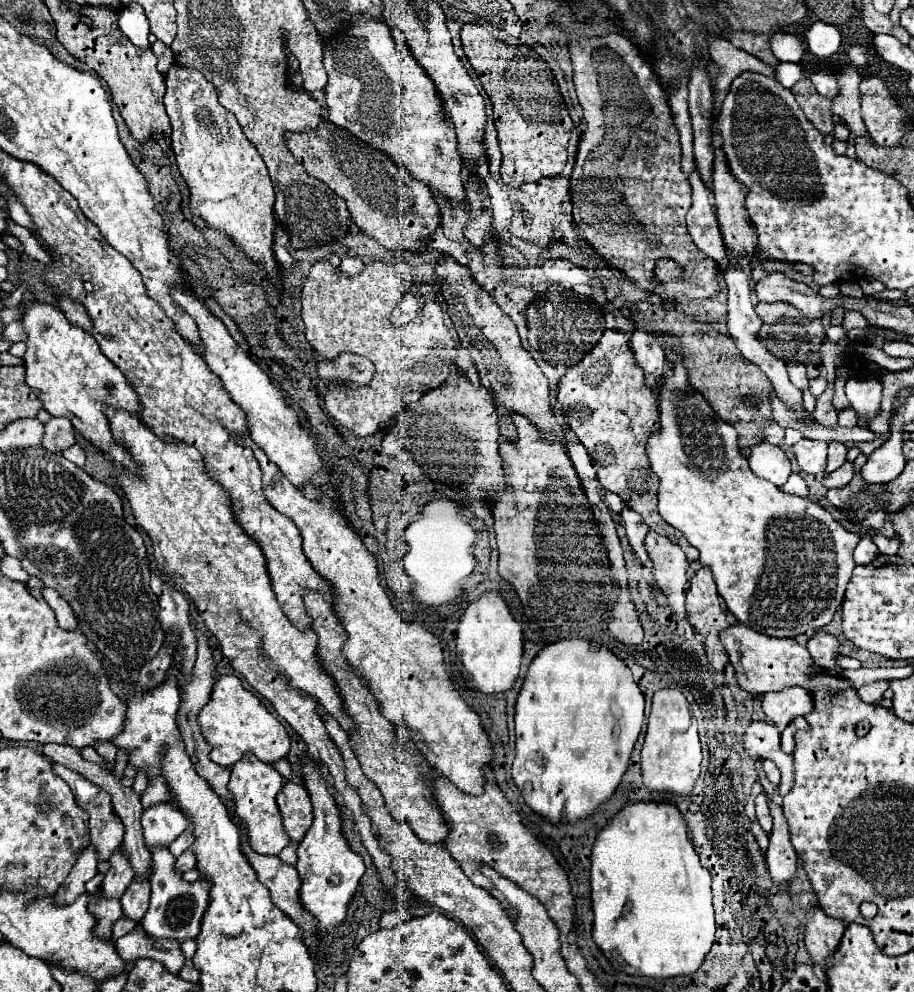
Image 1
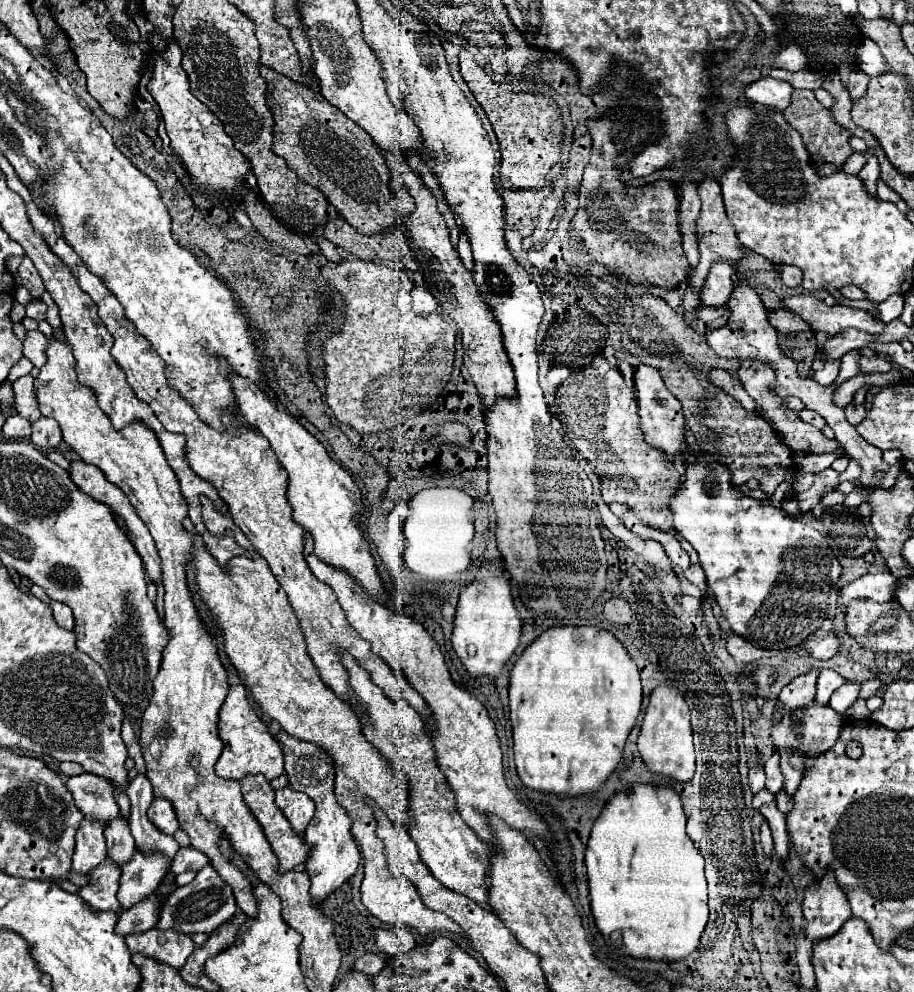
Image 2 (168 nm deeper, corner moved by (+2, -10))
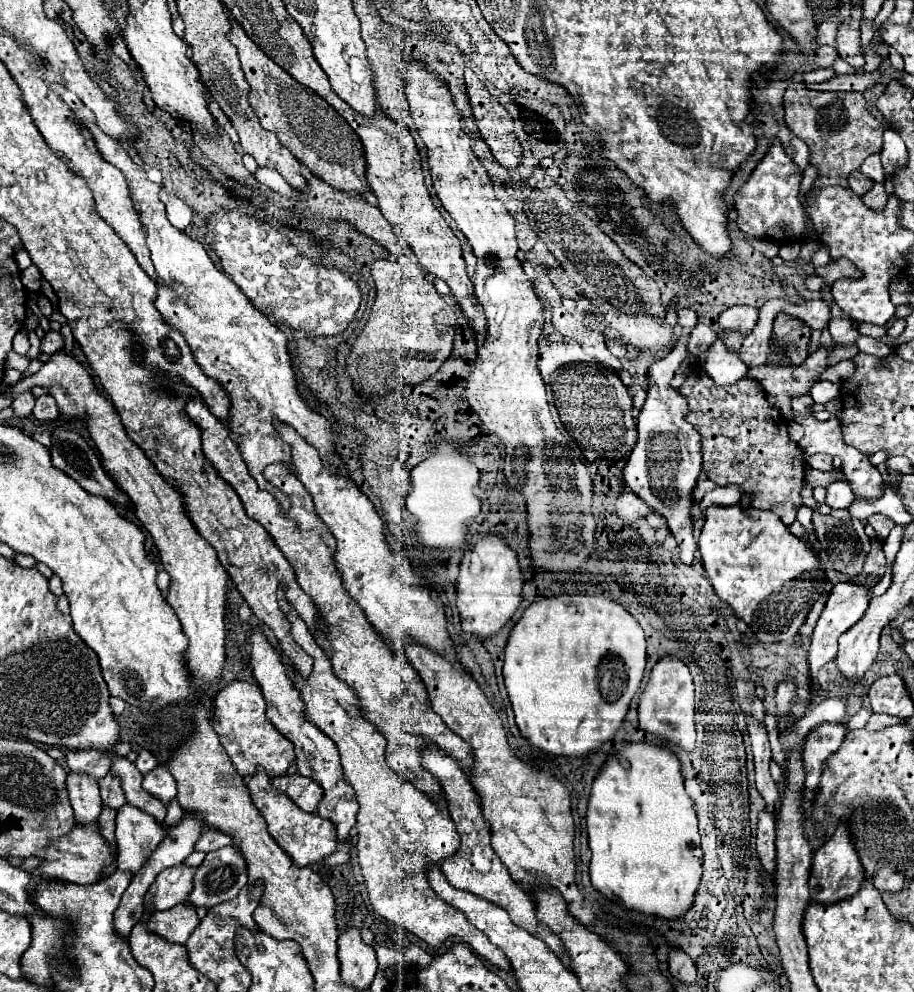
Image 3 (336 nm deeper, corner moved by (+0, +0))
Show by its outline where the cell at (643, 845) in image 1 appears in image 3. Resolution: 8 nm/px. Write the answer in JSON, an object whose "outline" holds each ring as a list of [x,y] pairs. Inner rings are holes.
{"outline":[[[629,744],[611,756],[593,782],[587,832],[591,848],[591,884],[605,898],[619,902],[623,910],[633,910],[663,920],[683,918],[695,902],[703,876],[703,850],[699,844],[697,816],[693,802],[683,788],[679,760],[673,752],[653,744]]]}

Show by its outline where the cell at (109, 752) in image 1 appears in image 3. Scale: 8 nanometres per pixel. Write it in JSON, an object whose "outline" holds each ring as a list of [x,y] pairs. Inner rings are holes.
{"outline":[[[125,804],[117,812],[117,870],[131,876],[147,864],[155,848],[165,840],[167,830],[153,816]]]}

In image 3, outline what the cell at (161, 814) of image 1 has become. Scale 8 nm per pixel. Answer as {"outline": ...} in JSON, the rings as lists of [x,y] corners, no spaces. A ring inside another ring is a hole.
{"outline":[[[157,766],[153,772],[143,776],[143,788],[163,804],[169,804],[177,796],[177,784],[163,766]]]}

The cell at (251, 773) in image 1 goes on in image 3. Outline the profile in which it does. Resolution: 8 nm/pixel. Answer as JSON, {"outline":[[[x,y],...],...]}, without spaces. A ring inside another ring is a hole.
{"outline":[[[257,768],[257,772],[247,782],[247,788],[251,792],[251,798],[253,798],[255,806],[259,808],[259,812],[263,814],[263,818],[267,822],[269,834],[293,858],[293,862],[297,866],[307,866],[307,864],[319,862],[325,856],[329,856],[329,854],[335,852],[337,834],[335,834],[333,824],[329,820],[325,820],[325,818],[319,818],[317,814],[301,812],[293,804],[293,800],[289,800],[289,796],[285,796],[283,792],[279,792],[277,788],[273,788],[271,778],[267,776],[267,772],[263,772],[261,768]]]}

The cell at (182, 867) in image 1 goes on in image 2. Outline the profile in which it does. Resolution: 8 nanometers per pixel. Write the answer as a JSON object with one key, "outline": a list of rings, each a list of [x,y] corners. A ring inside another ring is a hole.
{"outline":[[[187,846],[187,848],[179,848],[173,862],[171,862],[171,872],[177,876],[181,872],[187,872],[187,870],[201,870],[203,866],[209,864],[209,858],[201,852],[201,850],[195,850],[193,846]]]}

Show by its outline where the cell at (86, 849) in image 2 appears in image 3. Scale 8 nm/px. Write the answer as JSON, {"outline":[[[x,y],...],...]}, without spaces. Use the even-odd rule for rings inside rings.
{"outline":[[[67,776],[67,792],[71,806],[75,810],[77,824],[95,824],[103,810],[103,800],[99,796],[99,784],[89,780],[89,776]]]}

